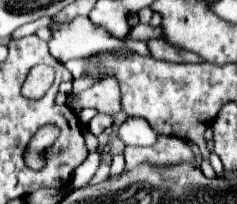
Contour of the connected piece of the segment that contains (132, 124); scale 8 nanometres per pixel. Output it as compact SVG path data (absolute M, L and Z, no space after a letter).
M130 117L128 121L124 121L120 125L118 137L126 145L152 145L156 141L156 137L160 137L160 133L146 119Z

